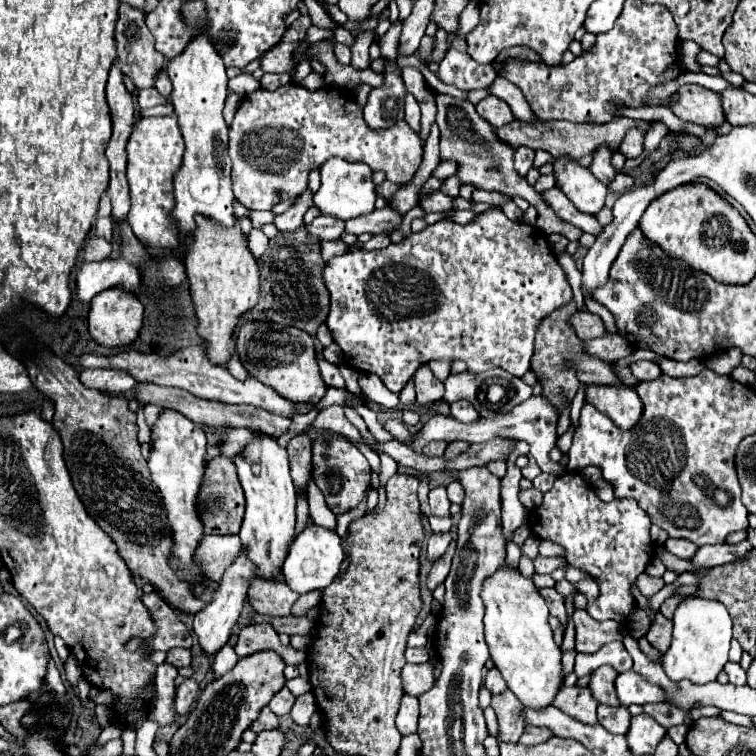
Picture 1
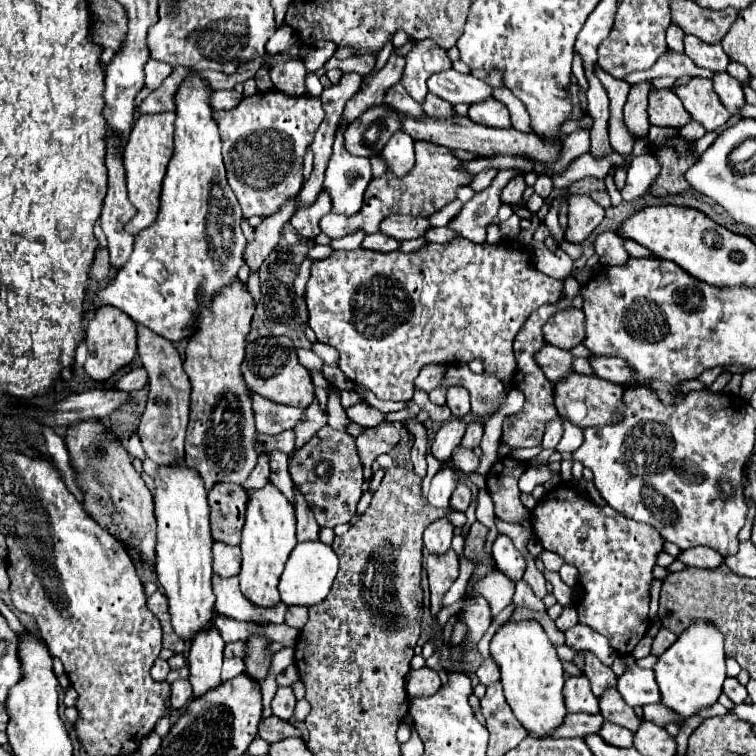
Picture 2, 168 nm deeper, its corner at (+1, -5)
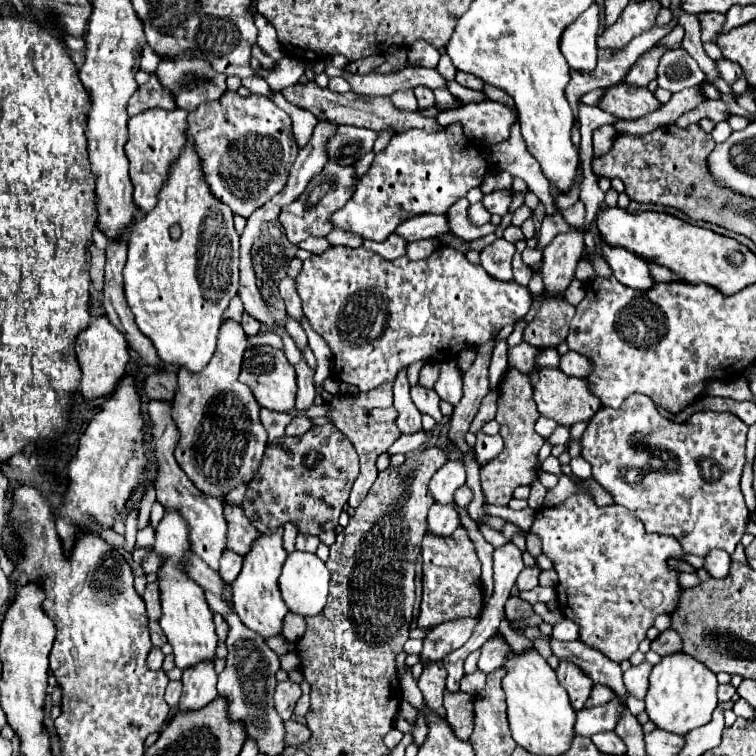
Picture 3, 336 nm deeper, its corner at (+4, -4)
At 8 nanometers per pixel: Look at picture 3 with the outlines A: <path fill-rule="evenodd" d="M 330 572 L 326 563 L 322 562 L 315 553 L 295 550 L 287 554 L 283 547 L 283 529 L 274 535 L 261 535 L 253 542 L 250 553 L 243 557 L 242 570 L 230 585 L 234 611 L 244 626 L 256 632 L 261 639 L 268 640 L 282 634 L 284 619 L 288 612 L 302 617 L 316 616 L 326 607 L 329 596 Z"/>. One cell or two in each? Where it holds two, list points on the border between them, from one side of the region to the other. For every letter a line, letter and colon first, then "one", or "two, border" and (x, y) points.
A: two, border (287, 554), (277, 581), (281, 597), (289, 611)

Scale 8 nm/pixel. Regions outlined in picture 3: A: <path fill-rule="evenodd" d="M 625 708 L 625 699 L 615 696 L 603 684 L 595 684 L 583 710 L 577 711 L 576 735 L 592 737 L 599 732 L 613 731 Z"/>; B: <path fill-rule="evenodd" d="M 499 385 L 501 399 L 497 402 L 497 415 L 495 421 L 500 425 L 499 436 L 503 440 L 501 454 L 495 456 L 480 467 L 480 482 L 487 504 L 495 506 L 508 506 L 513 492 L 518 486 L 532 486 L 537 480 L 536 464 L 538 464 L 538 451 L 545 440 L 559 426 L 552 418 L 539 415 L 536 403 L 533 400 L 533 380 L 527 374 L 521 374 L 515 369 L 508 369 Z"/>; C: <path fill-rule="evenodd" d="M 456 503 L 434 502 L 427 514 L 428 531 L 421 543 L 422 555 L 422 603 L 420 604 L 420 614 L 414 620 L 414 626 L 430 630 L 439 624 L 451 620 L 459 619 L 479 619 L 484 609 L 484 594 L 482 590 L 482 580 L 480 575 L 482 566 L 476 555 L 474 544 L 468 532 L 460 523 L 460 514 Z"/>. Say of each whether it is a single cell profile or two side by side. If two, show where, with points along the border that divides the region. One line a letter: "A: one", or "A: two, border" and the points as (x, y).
A: two, border (615, 697), (593, 707), (584, 707)
B: two, border (539, 415), (533, 424), (533, 428), (545, 439)
C: two, border (460, 525), (448, 535), (440, 536), (427, 533)

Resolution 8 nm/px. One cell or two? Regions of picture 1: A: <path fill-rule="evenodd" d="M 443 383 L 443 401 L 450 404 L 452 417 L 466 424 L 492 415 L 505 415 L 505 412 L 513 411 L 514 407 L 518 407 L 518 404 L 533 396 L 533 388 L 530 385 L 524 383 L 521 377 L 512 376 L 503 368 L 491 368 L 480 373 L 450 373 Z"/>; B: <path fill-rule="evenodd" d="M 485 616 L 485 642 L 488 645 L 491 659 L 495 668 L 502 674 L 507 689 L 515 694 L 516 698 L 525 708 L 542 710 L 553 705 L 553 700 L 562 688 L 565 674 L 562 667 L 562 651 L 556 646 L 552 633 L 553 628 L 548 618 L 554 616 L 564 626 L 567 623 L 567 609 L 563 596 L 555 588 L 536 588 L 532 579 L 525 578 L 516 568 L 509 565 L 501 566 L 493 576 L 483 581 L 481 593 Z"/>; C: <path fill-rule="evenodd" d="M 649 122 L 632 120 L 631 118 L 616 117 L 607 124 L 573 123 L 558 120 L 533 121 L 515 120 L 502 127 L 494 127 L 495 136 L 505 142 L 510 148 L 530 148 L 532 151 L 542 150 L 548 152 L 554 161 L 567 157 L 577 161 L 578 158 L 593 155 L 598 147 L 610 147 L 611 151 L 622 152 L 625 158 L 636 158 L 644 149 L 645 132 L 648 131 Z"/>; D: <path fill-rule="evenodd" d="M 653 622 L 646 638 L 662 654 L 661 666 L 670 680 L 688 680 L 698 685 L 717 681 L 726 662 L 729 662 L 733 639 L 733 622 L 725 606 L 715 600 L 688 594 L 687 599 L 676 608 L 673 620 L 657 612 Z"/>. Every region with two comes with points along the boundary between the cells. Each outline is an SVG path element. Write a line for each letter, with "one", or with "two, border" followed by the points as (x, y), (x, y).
A: two, border (450, 404), (457, 399), (465, 399), (481, 417)
B: two, border (538, 589), (537, 591), (547, 605), (547, 610), (550, 614)
C: two, border (644, 132), (633, 126), (623, 136), (618, 149)
D: two, border (673, 620), (672, 637), (669, 646), (663, 654)

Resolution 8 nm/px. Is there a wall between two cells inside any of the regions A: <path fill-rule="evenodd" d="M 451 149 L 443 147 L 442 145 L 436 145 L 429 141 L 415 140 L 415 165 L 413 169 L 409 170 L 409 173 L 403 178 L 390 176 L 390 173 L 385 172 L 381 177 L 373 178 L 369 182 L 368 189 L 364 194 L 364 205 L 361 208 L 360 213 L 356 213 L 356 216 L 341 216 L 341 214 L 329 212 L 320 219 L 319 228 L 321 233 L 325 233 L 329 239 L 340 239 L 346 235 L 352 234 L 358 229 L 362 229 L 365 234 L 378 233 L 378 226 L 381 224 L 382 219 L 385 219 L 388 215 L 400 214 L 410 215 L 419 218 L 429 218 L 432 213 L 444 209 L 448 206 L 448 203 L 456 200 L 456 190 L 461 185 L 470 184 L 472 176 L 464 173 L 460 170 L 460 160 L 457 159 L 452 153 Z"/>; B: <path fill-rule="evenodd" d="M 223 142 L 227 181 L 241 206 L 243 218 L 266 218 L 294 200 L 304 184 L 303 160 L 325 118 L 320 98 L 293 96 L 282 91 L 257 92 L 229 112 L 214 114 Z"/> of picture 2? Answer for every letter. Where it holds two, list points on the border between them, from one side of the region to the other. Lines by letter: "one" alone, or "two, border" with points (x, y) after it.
A: one
B: one

